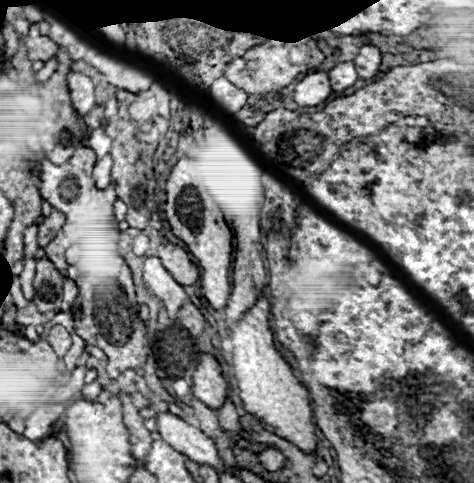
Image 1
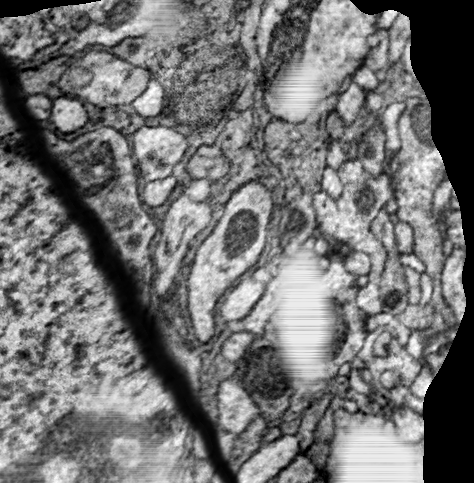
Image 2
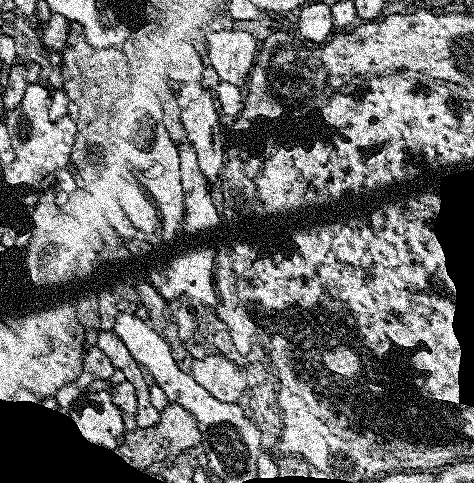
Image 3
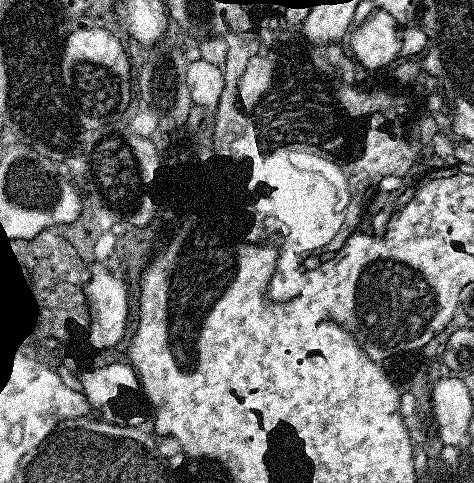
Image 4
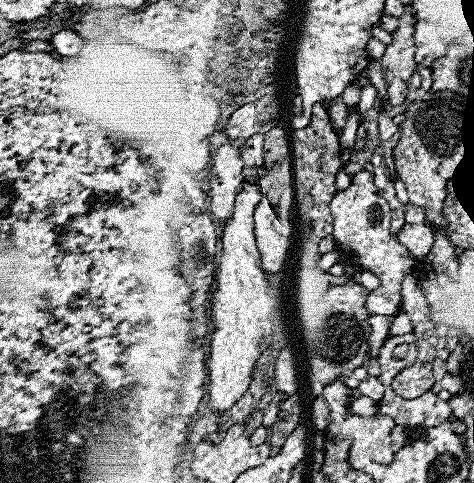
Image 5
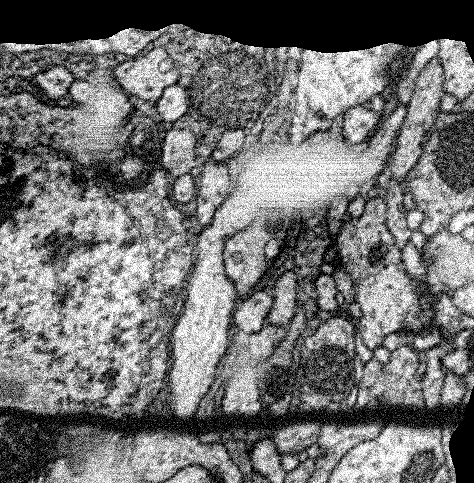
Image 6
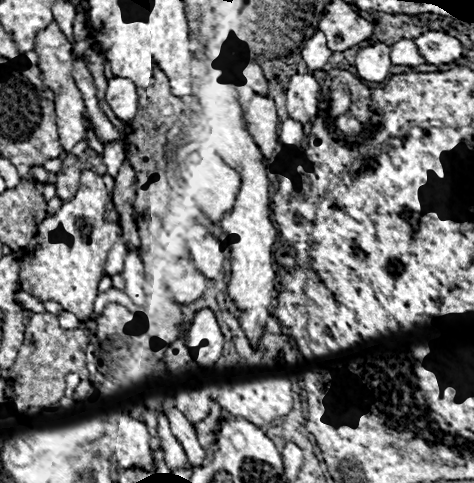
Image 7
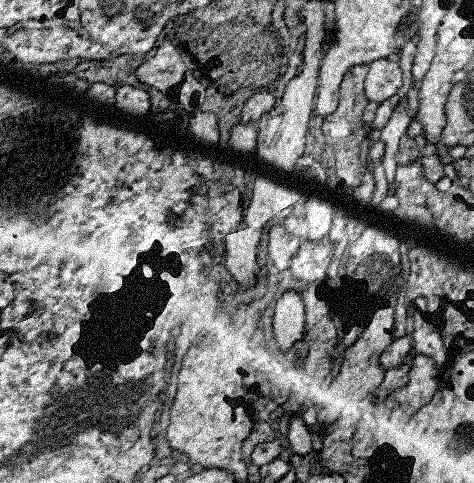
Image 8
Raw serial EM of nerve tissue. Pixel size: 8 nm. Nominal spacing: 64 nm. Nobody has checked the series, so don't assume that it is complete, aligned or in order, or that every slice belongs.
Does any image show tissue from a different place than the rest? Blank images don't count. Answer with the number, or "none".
4

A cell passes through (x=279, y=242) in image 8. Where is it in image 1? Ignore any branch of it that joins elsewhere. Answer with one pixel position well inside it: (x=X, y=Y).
(x=174, y=258)

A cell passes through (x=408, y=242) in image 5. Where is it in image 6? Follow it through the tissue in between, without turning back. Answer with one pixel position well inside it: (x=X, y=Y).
(x=410, y=256)

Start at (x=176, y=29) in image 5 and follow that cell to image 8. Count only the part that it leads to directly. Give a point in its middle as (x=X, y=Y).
(x=163, y=73)

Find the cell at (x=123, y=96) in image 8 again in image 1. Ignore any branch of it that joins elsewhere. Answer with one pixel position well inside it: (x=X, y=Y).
(x=313, y=90)

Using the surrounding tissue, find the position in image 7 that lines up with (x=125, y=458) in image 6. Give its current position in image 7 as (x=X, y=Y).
(x=293, y=404)

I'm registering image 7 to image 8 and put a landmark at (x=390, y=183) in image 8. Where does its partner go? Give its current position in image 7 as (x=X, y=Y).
(x=111, y=196)

